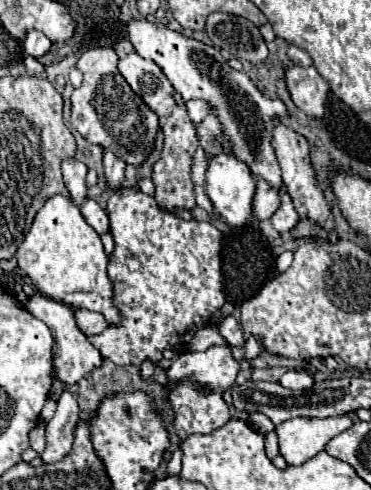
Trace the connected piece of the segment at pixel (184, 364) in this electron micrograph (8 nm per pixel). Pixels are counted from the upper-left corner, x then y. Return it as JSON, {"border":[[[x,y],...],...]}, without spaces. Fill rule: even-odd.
{"border":[[[213,345],[207,351],[189,351],[183,353],[173,365],[167,369],[169,373],[169,401],[171,409],[175,413],[175,433],[181,439],[187,439],[189,435],[209,435],[211,431],[223,427],[231,415],[229,409],[221,397],[225,389],[229,389],[235,383],[235,377],[239,373],[239,361],[233,357],[231,347],[227,345]],[[197,385],[209,385],[213,389],[211,395],[197,395]]]}

